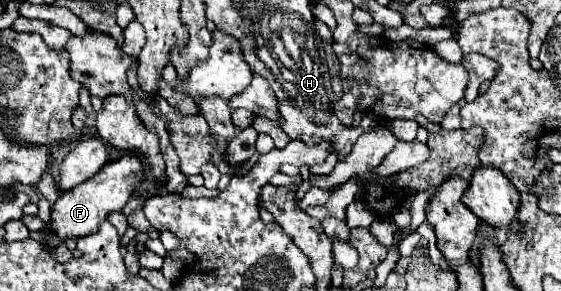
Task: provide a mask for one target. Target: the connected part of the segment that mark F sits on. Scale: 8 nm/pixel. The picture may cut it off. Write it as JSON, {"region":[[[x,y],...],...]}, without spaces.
{"region":[[[122,156],[116,162],[108,162],[98,174],[94,174],[94,178],[88,178],[74,190],[62,192],[52,206],[50,224],[40,230],[44,244],[48,248],[56,248],[60,242],[78,240],[86,234],[94,234],[110,212],[122,210],[126,206],[126,202],[134,192],[134,186],[140,180],[142,180],[142,162],[134,156]]]}

